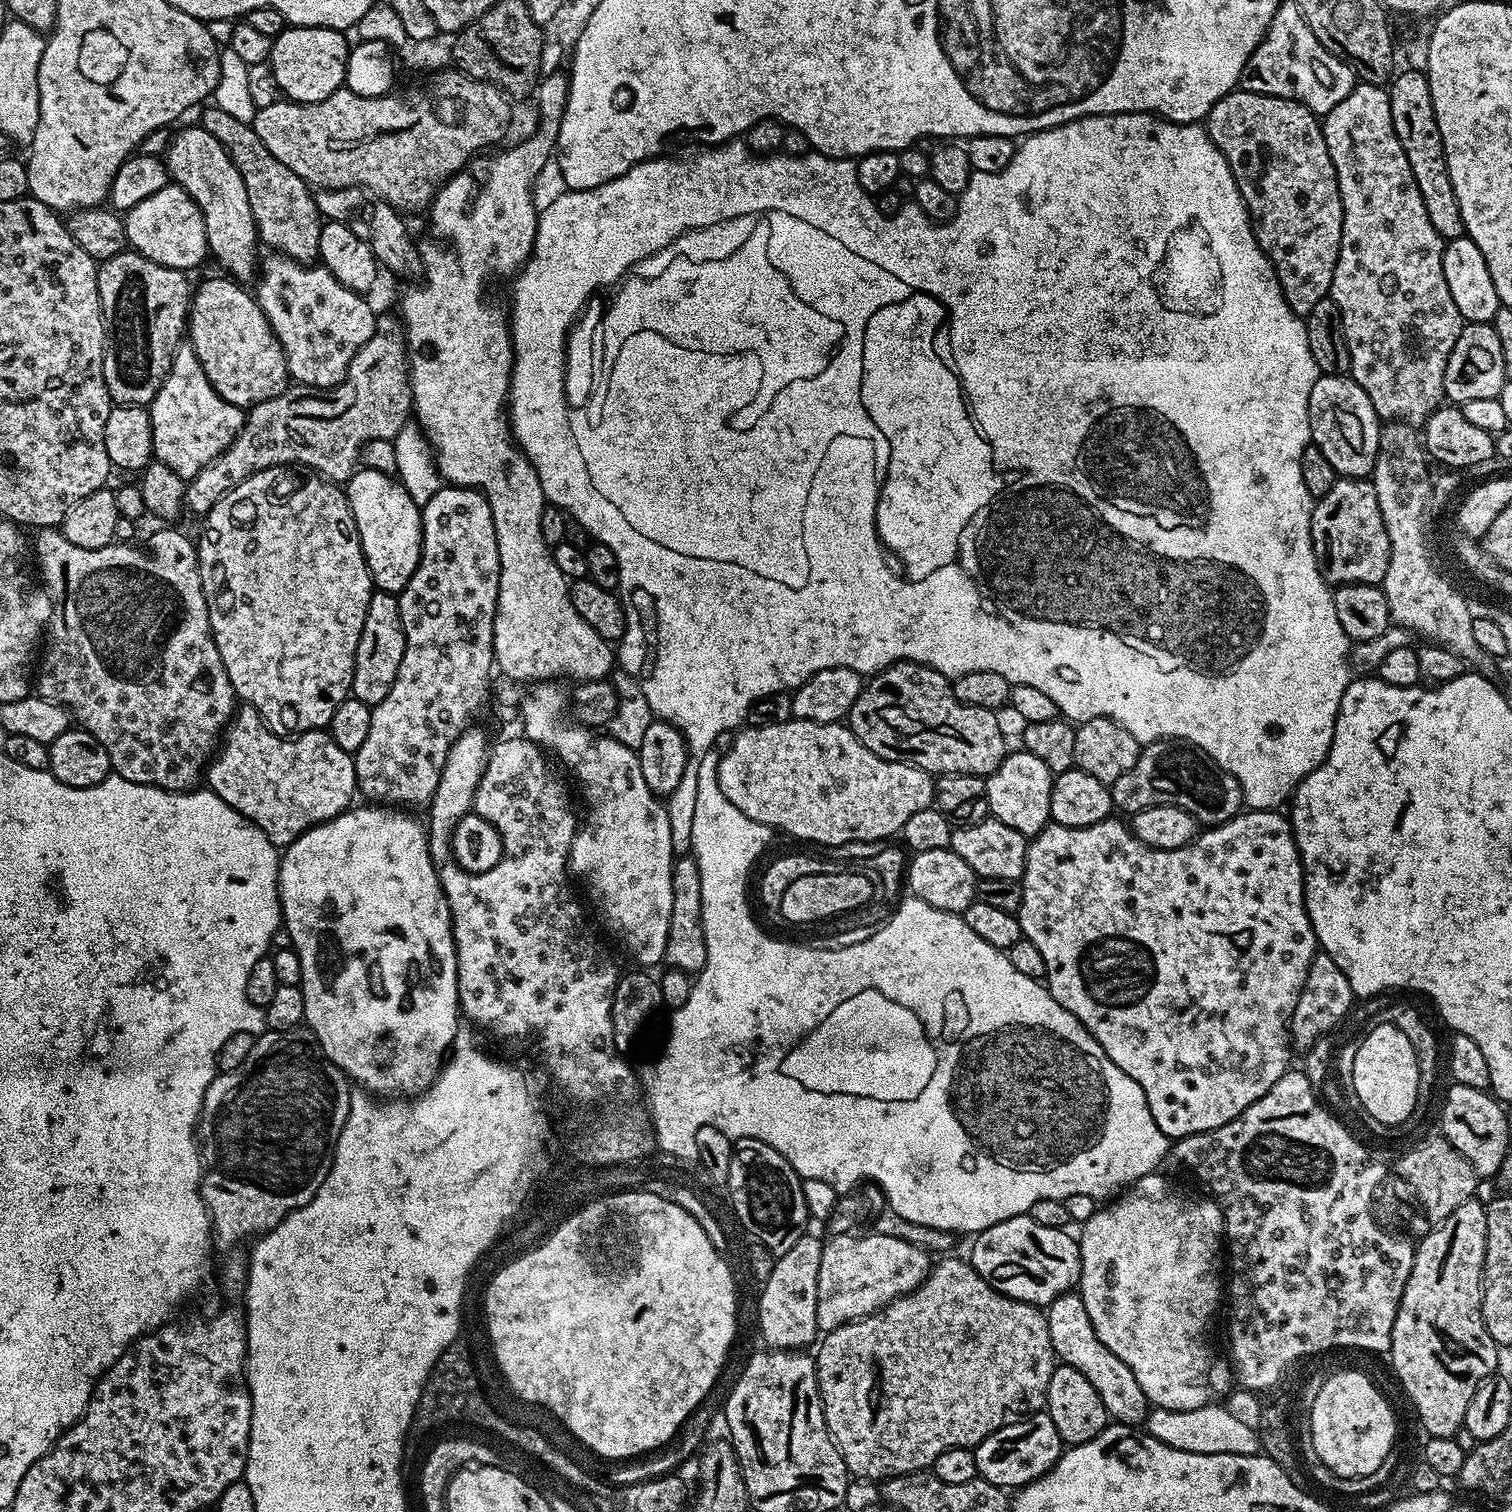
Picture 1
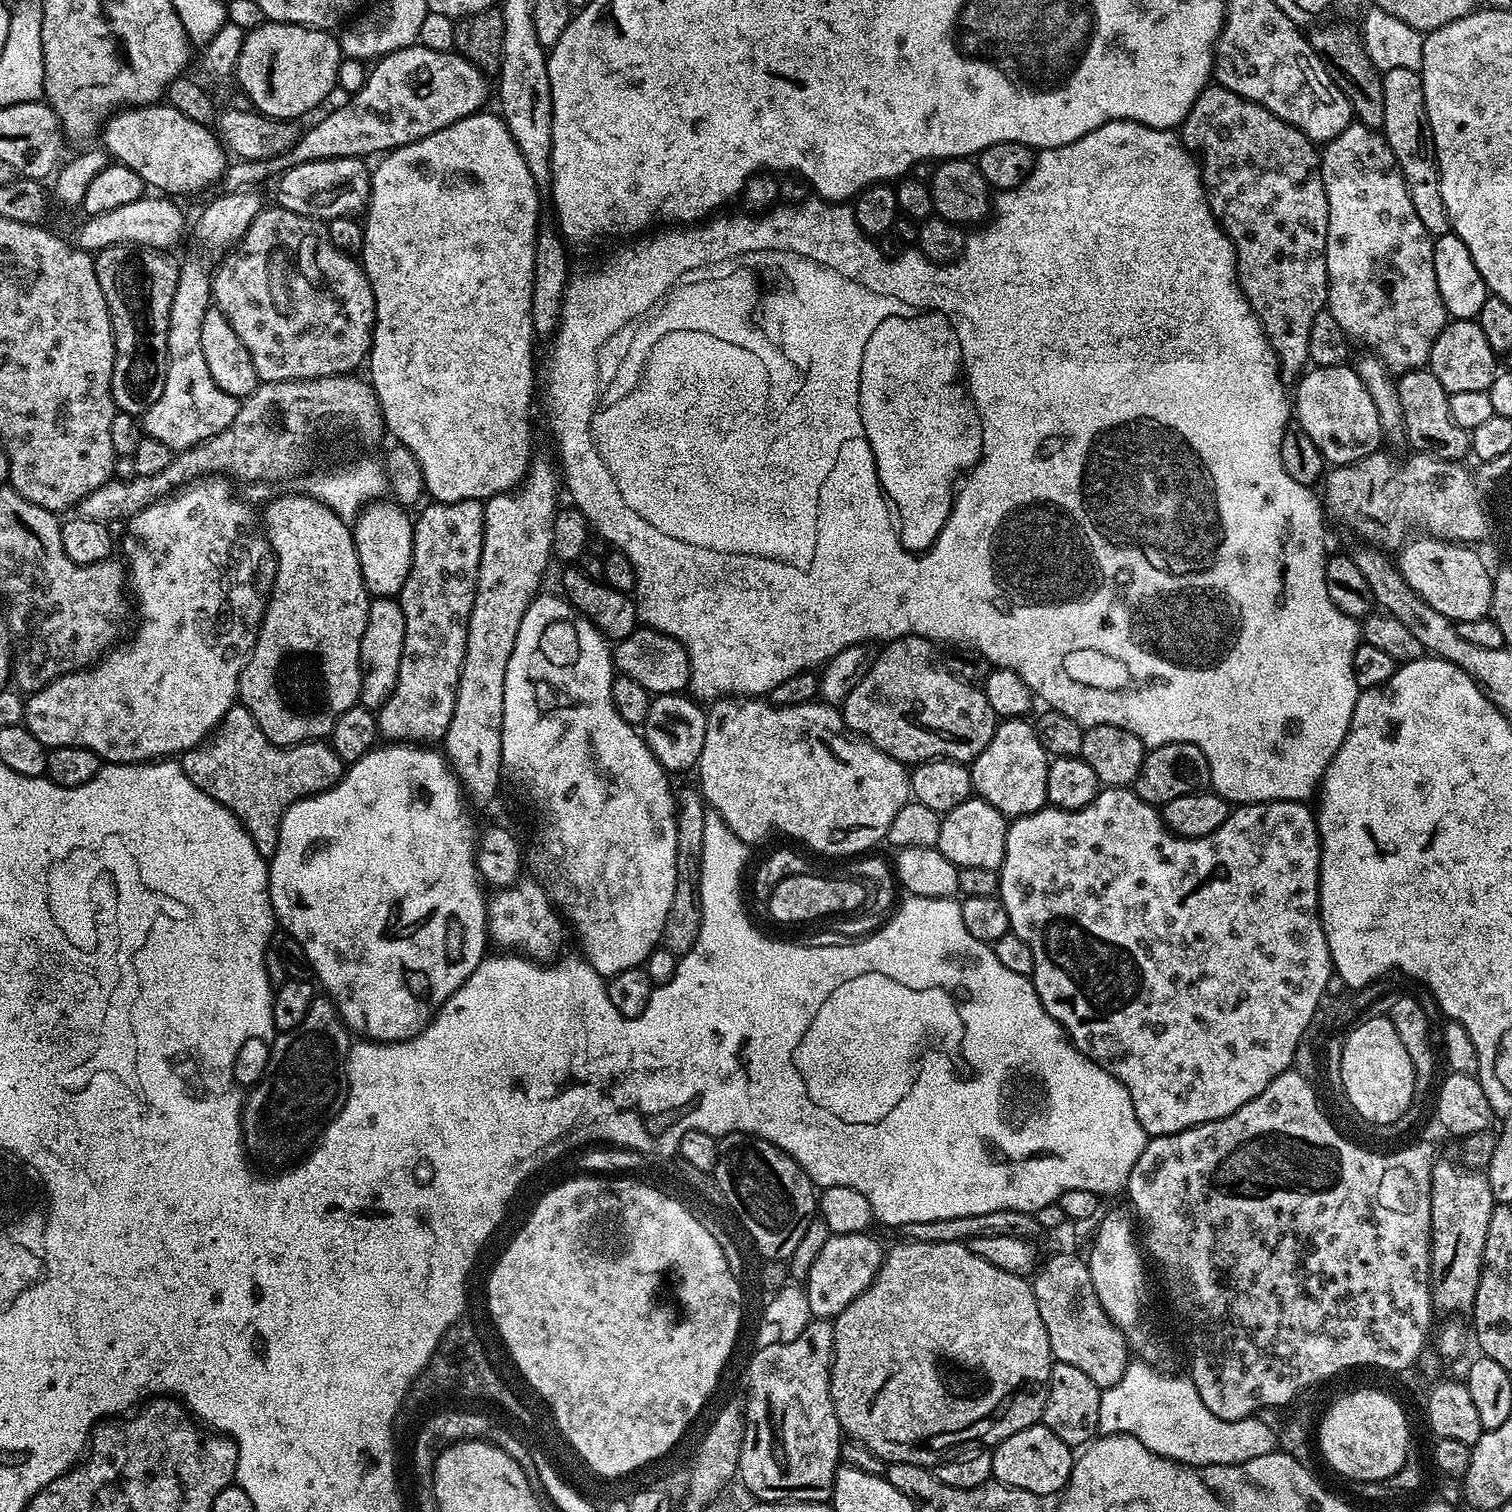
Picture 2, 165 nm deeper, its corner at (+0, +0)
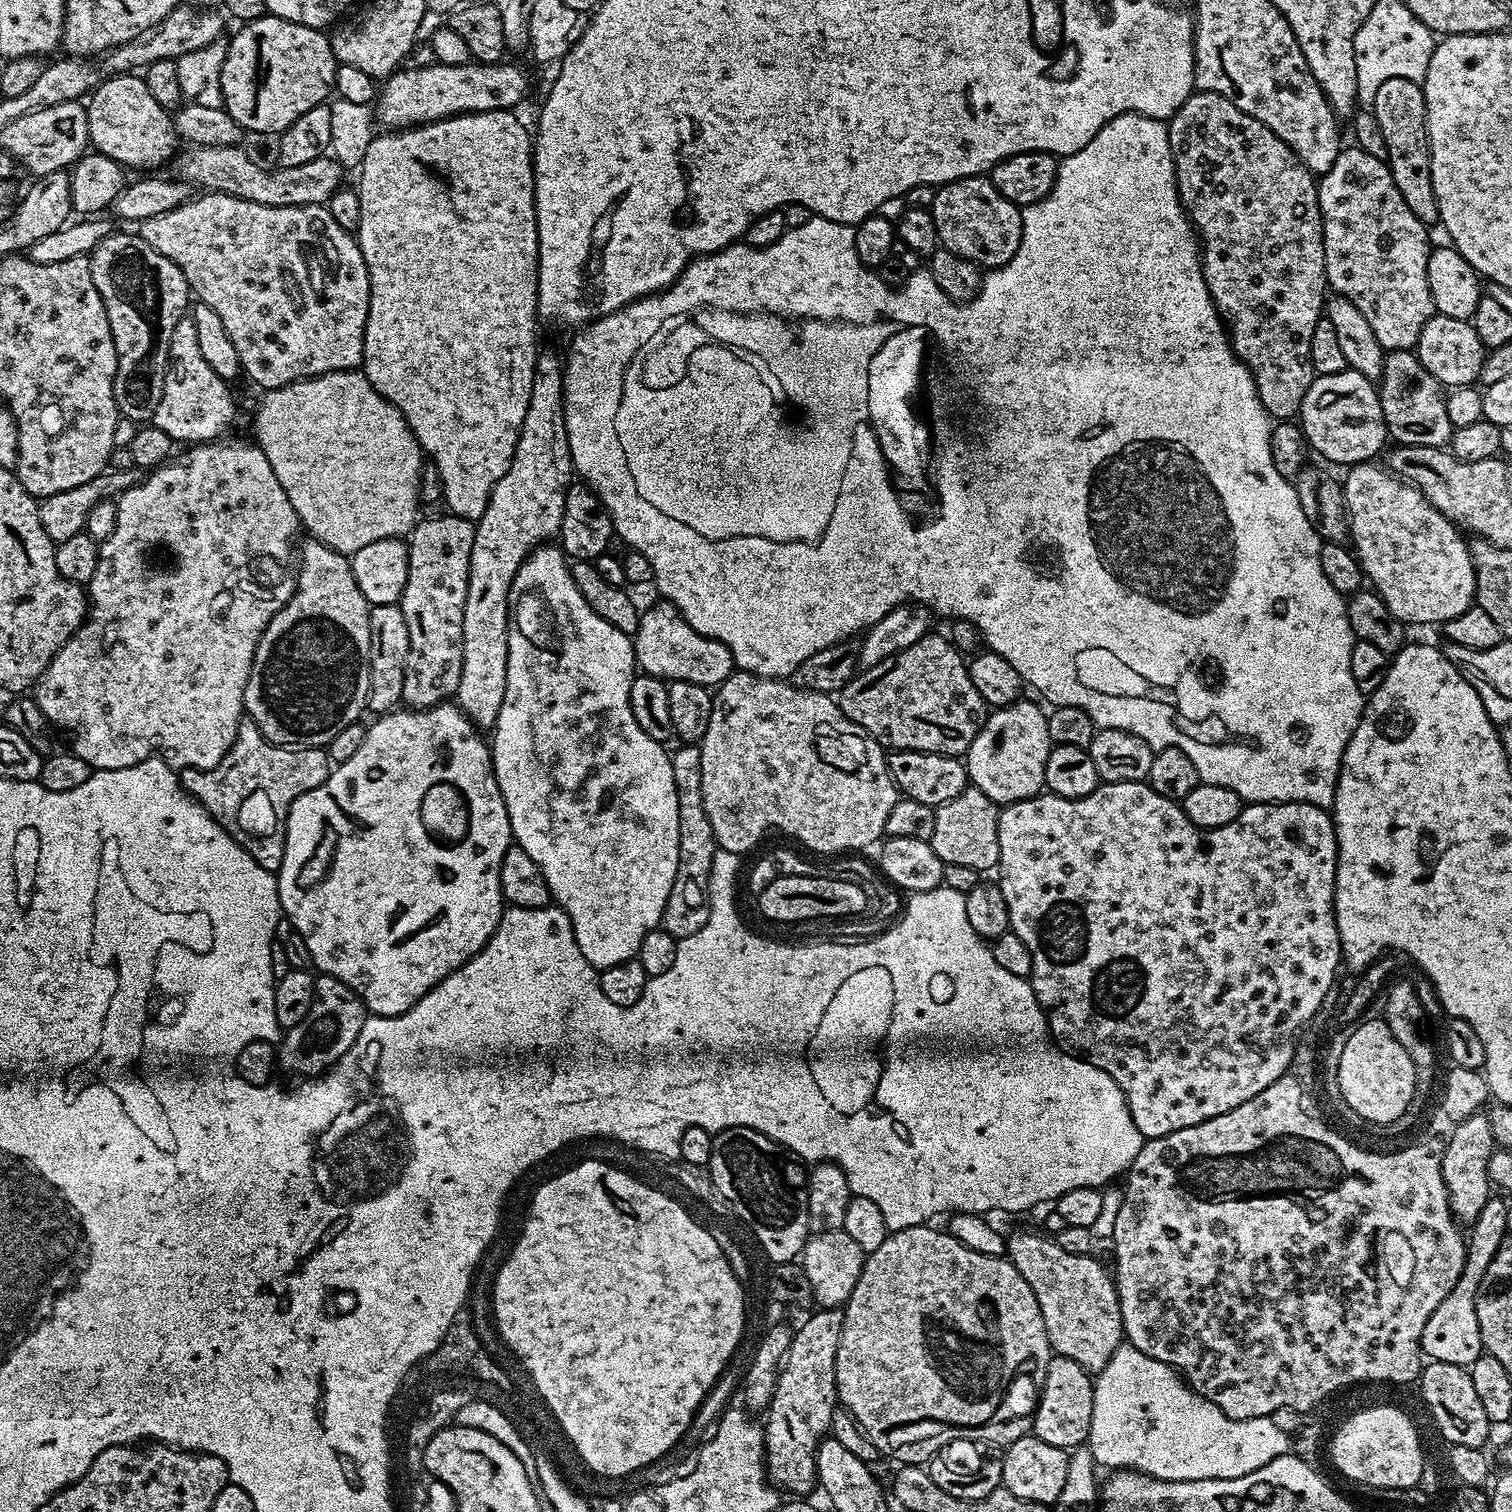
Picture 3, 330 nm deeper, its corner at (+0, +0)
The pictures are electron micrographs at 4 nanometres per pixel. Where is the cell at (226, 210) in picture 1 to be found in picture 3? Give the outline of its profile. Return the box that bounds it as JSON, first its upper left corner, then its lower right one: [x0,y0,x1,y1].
[86,74,178,170]

